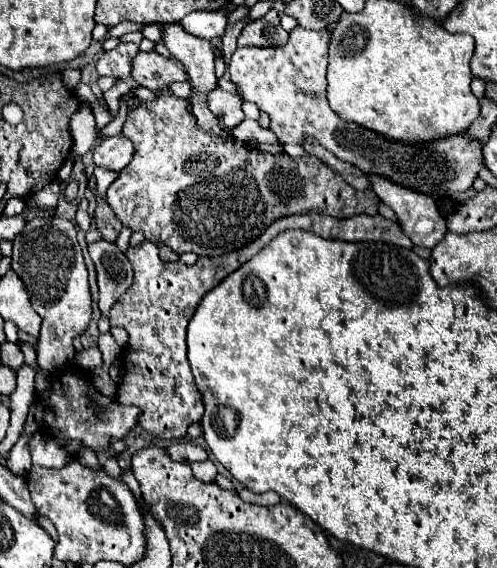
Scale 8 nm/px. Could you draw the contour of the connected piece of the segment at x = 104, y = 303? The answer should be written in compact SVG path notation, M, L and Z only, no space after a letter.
M103 239L89 245L89 255L97 267L99 309L103 315L107 315L111 305L133 283L133 269L127 257L119 251L119 247Z

